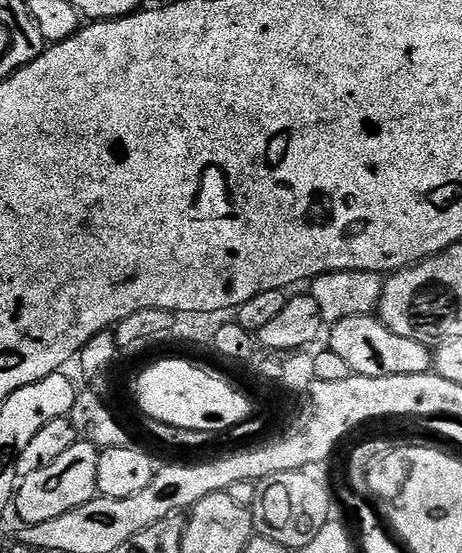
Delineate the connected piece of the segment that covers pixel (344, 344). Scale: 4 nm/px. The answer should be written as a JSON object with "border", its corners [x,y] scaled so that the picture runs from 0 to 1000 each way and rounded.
{"border":[[[812,568],[747,573],[716,586],[708,606],[708,633],[732,638],[732,644],[755,660],[764,678],[784,682],[924,678],[939,664],[939,635],[929,622],[887,617],[887,609],[861,609],[861,602],[846,599]]]}

